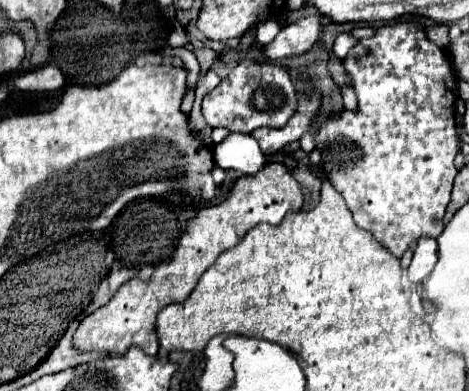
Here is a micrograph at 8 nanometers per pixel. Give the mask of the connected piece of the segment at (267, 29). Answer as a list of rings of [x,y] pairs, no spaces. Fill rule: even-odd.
[[[265,20],[265,22],[259,22],[256,28],[256,42],[261,45],[267,45],[272,42],[276,35],[275,20]]]

